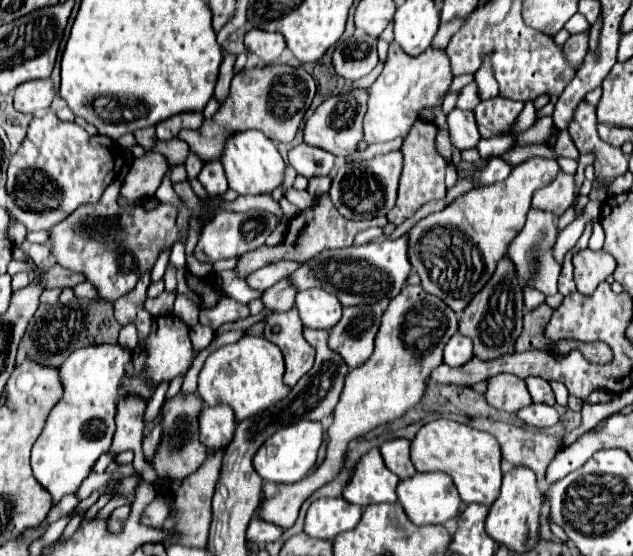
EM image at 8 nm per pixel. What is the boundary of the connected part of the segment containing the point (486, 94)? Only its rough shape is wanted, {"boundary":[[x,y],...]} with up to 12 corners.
{"boundary":[[489,56],[475,74],[479,96],[495,98],[499,84],[493,76]]}

